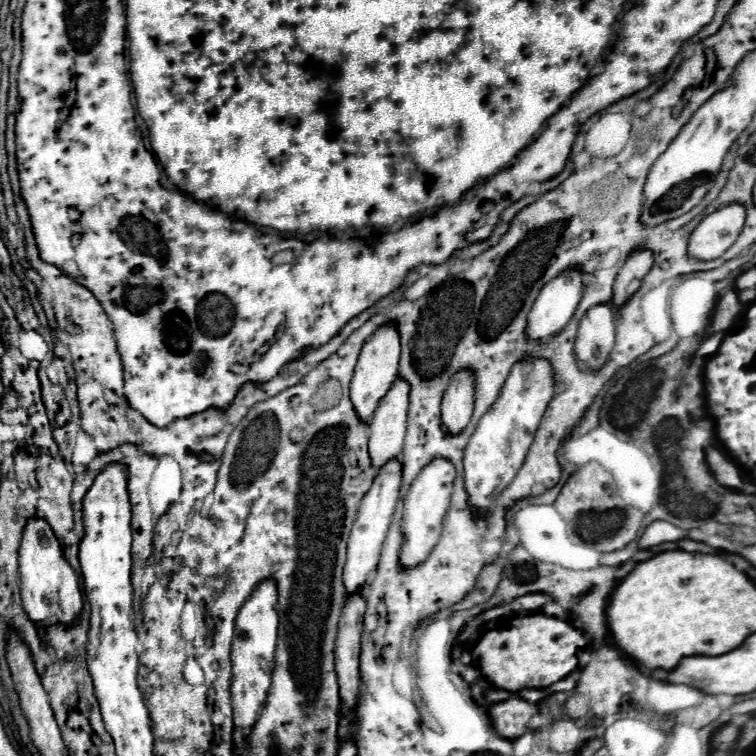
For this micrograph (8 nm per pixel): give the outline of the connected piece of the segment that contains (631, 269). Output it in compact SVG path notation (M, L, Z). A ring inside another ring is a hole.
M636 249L628 255L622 269L618 271L618 277L614 281L614 297L612 303L618 307L622 305L638 287L642 277L652 269L652 251Z

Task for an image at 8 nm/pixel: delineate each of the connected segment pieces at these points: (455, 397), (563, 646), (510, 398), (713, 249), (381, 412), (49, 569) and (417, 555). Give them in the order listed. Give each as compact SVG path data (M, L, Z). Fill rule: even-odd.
M460 369L452 375L448 389L442 399L442 423L448 427L448 433L458 435L470 421L472 409L474 409L474 395L476 395L476 377L472 369Z
M544 613L518 615L506 629L492 629L472 649L482 675L498 689L518 693L520 689L548 687L578 667L578 653L588 645L586 637L566 621Z
M520 359L512 365L496 403L482 415L464 451L464 479L470 503L476 509L490 509L500 491L514 479L534 441L534 433L554 397L554 367L548 359Z
M728 203L728 207L706 215L690 235L688 253L698 259L720 257L738 239L744 229L744 219L746 211L740 203Z
M396 377L388 395L380 399L376 415L370 419L370 457L376 467L382 467L388 459L398 457L404 445L406 415L408 415L408 381Z
M38 517L28 519L24 527L20 551L18 551L18 561L20 561L22 605L28 617L38 623L40 633L44 631L44 627L52 623L74 621L82 609L82 593L78 587L78 577L62 553L60 541L56 539L54 531L44 519L38 519ZM40 531L44 531L42 537L40 537Z
M432 459L432 463L428 463L428 467L424 467L424 471L420 471L420 475L410 485L410 491L404 497L404 519L402 519L404 545L400 551L400 563L404 567L422 563L436 545L442 531L442 519L450 503L454 479L456 469L452 467L450 459Z

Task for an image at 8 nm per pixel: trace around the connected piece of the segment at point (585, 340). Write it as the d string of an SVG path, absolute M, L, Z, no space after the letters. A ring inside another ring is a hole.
M610 301L598 303L586 311L576 337L576 357L590 369L600 369L614 347L616 309Z

